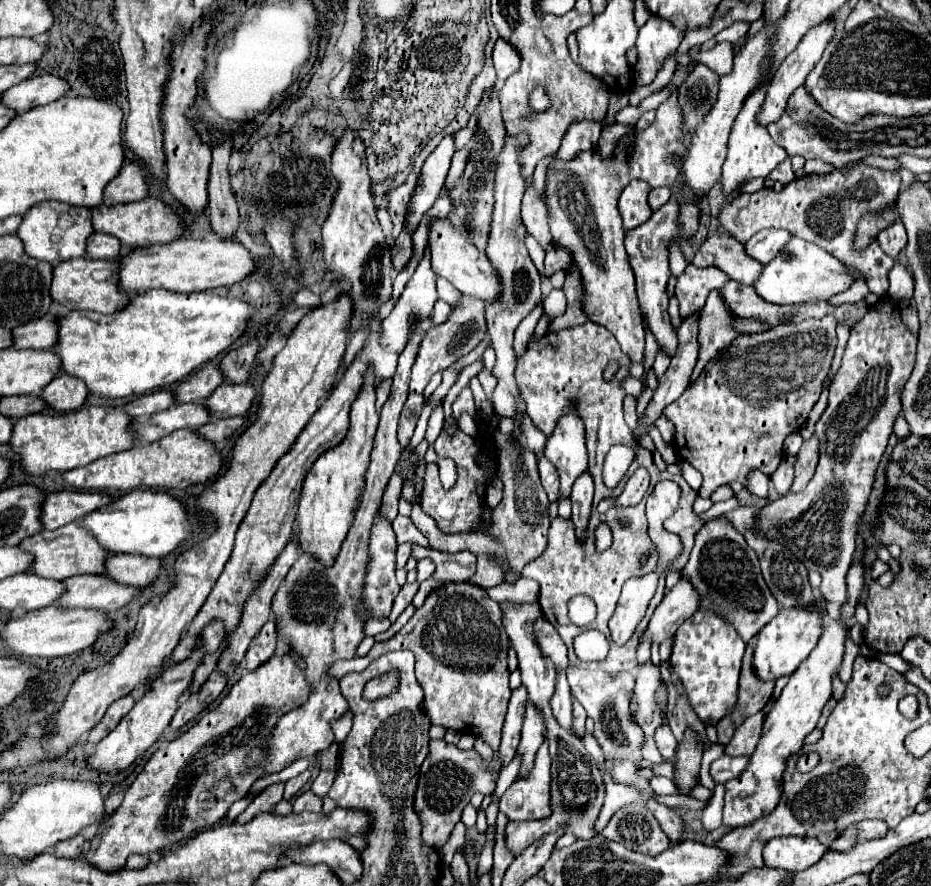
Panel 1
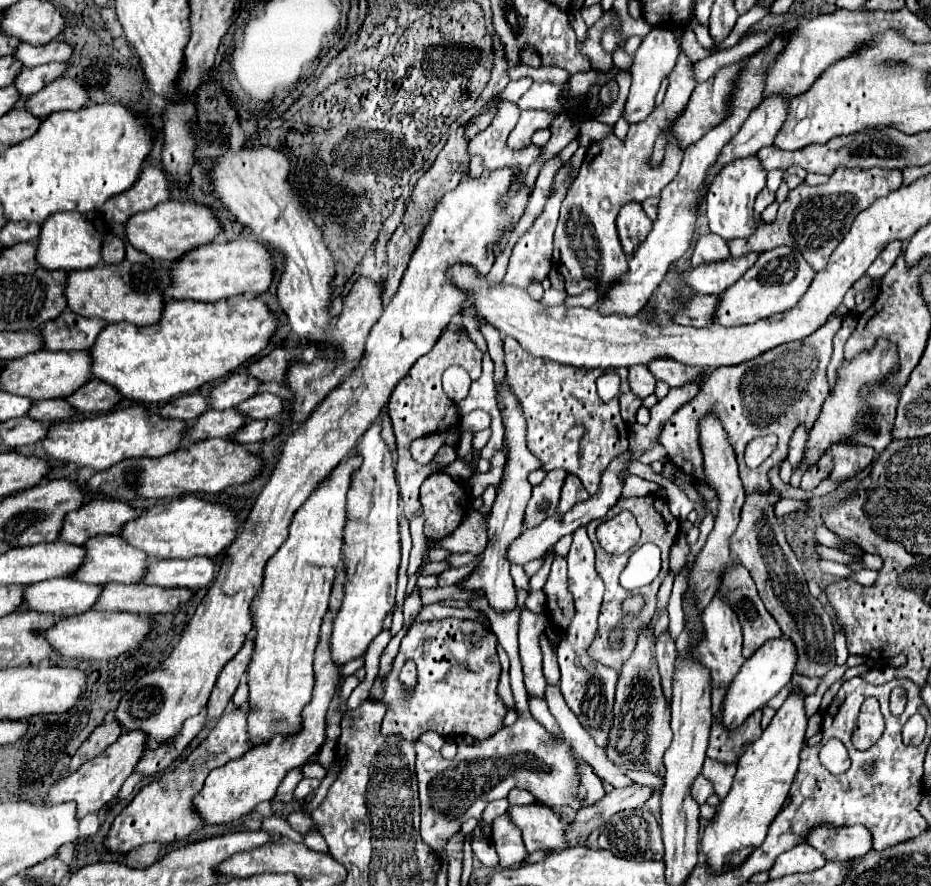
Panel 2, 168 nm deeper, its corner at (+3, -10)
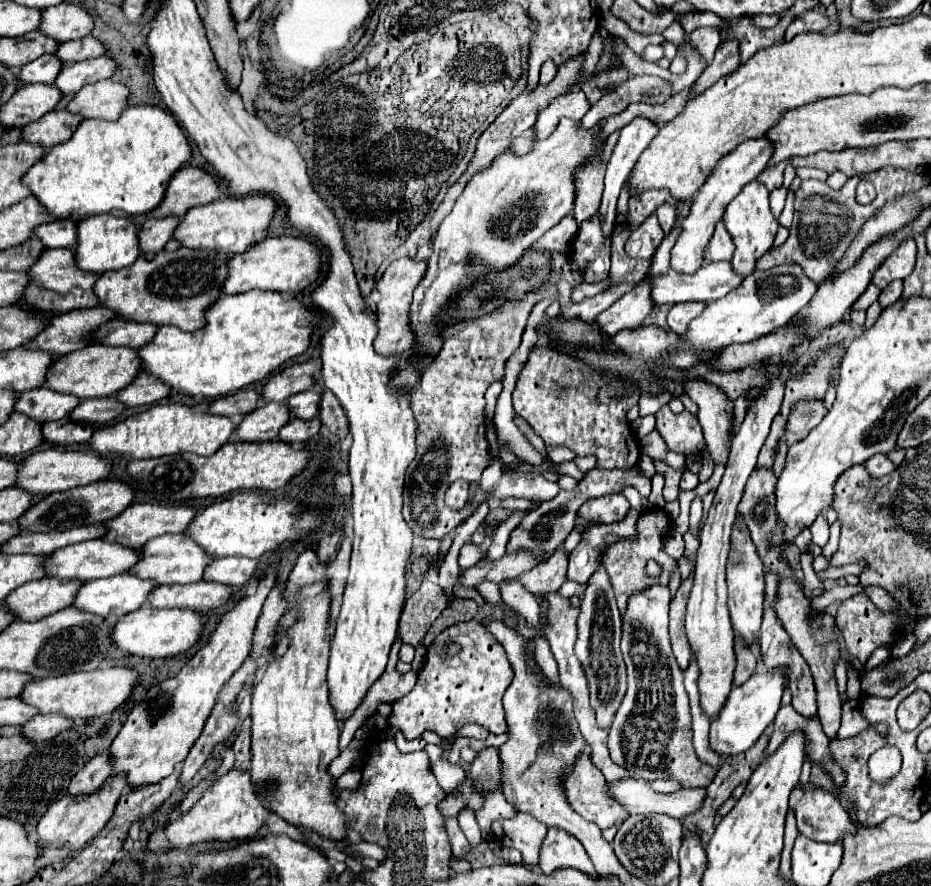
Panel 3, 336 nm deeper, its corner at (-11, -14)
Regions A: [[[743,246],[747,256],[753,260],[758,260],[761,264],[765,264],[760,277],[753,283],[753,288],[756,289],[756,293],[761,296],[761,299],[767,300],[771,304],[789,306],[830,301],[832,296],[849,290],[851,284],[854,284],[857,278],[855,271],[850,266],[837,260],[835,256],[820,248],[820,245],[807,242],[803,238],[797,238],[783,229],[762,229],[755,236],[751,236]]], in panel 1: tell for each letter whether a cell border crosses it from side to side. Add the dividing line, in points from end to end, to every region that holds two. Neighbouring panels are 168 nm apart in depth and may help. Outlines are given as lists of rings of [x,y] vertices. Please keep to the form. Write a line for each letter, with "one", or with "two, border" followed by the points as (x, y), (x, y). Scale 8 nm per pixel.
A: two, border (795, 237), (780, 250), (765, 264)

